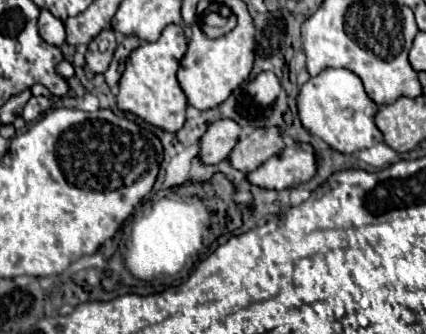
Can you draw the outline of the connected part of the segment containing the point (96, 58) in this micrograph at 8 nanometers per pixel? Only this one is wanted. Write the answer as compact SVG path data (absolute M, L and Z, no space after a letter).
M96 43L88 45L88 51L86 51L86 65L92 73L104 73L112 61L112 53L114 53L114 45L106 51L100 51Z

